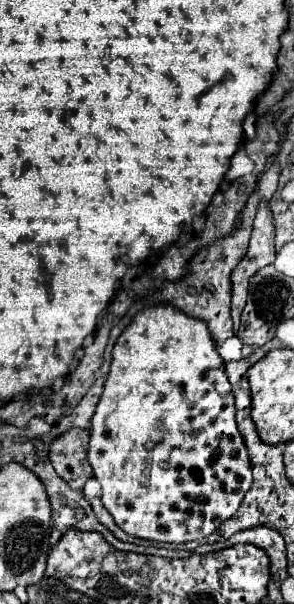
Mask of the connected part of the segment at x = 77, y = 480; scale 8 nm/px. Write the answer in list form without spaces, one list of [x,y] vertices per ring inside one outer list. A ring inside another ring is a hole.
[[[71,429],[63,437],[57,437],[51,445],[51,463],[57,475],[77,491],[81,491],[85,481],[93,475],[93,469],[87,461],[87,443],[87,429]]]

